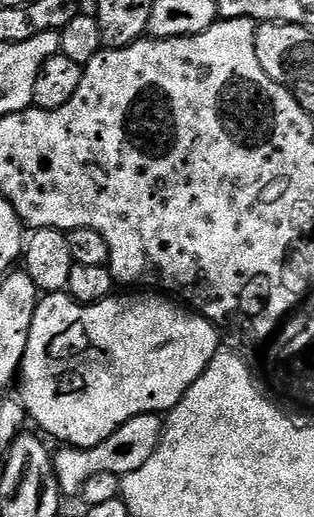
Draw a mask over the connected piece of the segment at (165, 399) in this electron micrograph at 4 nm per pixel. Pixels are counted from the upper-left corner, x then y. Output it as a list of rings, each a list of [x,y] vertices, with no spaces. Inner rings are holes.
[[[58,293],[49,301],[50,319],[39,318],[36,326],[30,331],[28,337],[28,349],[22,358],[20,368],[20,383],[22,379],[22,392],[20,398],[22,405],[26,409],[27,416],[39,427],[39,432],[47,431],[54,439],[59,439],[59,444],[67,447],[94,447],[100,445],[106,438],[111,437],[112,433],[119,429],[130,418],[138,414],[168,413],[184,397],[184,393],[196,382],[208,369],[210,362],[216,358],[220,350],[218,344],[219,328],[215,327],[209,319],[199,315],[193,309],[187,309],[181,302],[167,297],[162,293],[121,293],[115,294],[108,299],[101,299],[98,303],[77,303],[65,293]]]

